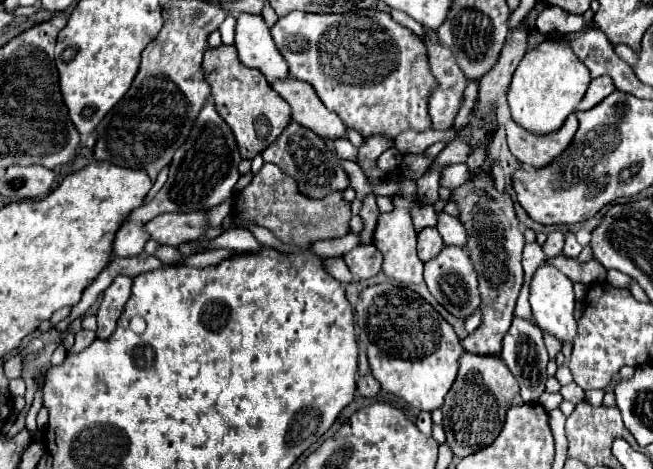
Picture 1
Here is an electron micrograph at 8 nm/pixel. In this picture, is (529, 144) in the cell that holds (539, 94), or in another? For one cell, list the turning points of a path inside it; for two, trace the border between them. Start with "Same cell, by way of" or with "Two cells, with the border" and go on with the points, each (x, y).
Two cells, with the border (512, 120), (523, 129), (529, 131), (529, 133), (546, 135), (556, 133), (565, 124), (567, 117), (571, 113), (576, 112)

